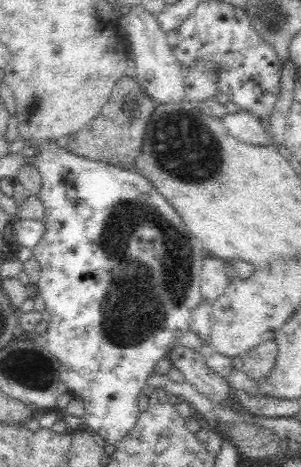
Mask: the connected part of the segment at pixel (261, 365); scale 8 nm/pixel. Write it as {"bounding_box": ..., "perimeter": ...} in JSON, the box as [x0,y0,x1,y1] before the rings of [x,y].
{"bounding_box":[241,340,278,383],"perimeter":[[[267,340],[255,346],[252,350],[241,355],[243,367],[241,371],[249,378],[259,383],[262,379],[269,377],[275,367],[278,347],[275,340]]]}

